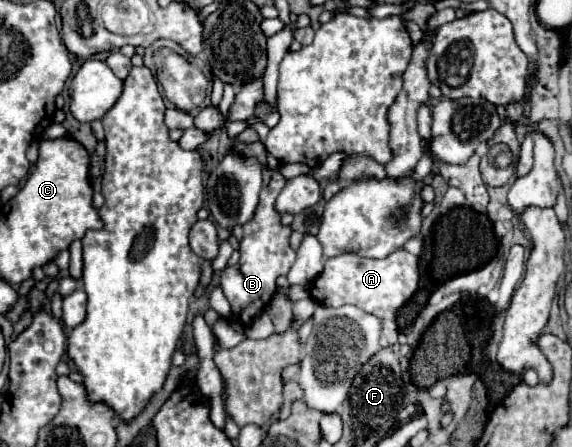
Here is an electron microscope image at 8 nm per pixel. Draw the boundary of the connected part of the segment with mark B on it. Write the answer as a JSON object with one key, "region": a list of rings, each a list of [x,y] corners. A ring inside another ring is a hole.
{"region":[[[261,141],[255,143],[237,143],[239,147],[243,147],[243,151],[251,151],[251,155],[255,155],[255,159],[259,159],[259,165],[263,167],[263,187],[261,187],[261,201],[259,207],[255,211],[255,217],[243,225],[243,241],[241,241],[241,259],[237,265],[227,267],[221,273],[221,289],[225,293],[225,297],[231,301],[233,307],[233,319],[237,321],[251,321],[253,317],[257,317],[273,299],[277,285],[275,279],[279,275],[289,273],[293,261],[295,261],[295,251],[289,247],[289,235],[291,235],[291,227],[281,223],[281,213],[275,209],[275,199],[281,193],[281,189],[285,187],[285,177],[281,175],[279,167],[269,169],[267,165],[267,149]]]}

